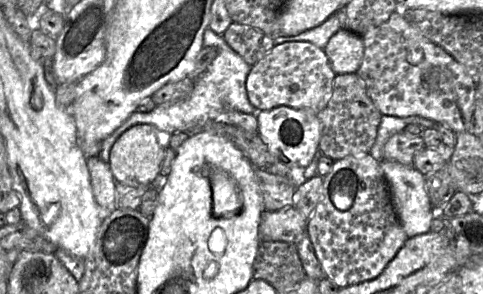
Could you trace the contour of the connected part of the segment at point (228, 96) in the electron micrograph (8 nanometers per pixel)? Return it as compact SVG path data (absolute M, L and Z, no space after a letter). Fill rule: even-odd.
M209 27L206 28L203 34L203 47L215 47L218 50L218 54L202 76L193 81L192 93L182 101L167 106L155 106L148 113L132 113L119 128L102 142L98 157L104 163L110 164L110 153L114 144L122 134L135 125L150 125L157 132L168 134L186 133L190 135L190 132L196 131L203 125L214 121L221 121L224 117L221 115L228 111L256 115L257 111L248 100L246 92L246 79L251 66L226 44L221 35L213 32Z

